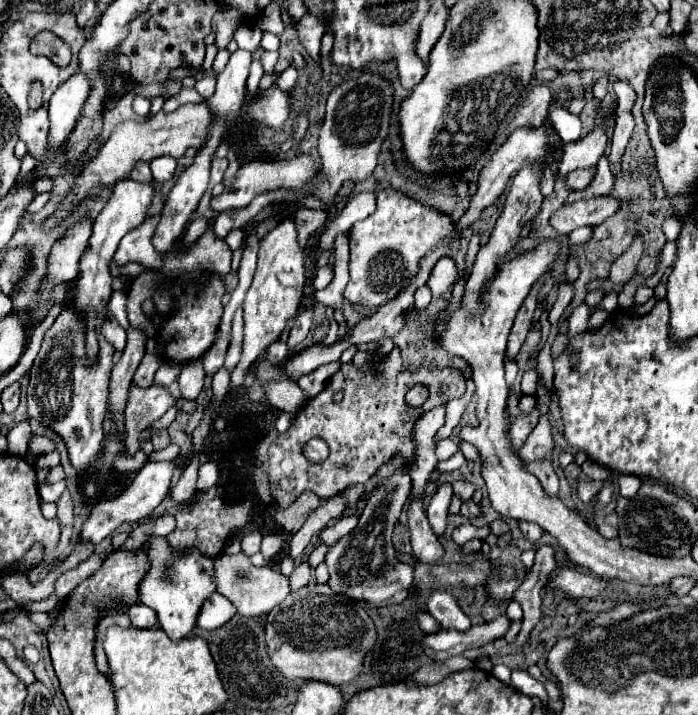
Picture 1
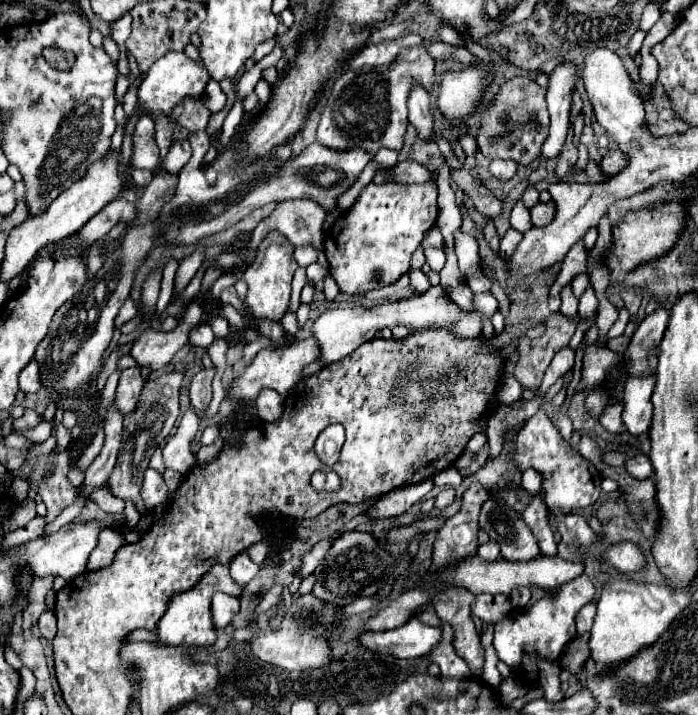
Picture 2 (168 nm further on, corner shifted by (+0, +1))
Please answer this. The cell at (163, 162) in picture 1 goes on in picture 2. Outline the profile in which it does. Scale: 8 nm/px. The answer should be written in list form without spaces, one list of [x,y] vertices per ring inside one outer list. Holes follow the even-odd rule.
[[[140,115],[130,139],[132,139],[130,165],[134,169],[156,171],[156,167],[158,167],[158,147],[154,143],[154,121],[148,115]]]

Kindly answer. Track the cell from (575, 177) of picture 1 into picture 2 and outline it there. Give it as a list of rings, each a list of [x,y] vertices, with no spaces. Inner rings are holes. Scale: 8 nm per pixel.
[[[618,147],[612,149],[612,151],[608,151],[606,157],[604,157],[602,163],[600,163],[600,167],[602,167],[608,175],[620,173],[626,165],[628,165],[628,155],[624,155],[624,151],[618,149]]]

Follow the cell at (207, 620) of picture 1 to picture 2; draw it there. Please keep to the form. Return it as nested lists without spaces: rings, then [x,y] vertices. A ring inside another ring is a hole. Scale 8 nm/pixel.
[[[218,593],[212,597],[212,619],[218,631],[228,627],[238,611],[240,611],[240,601],[236,597],[230,597],[226,593]]]

